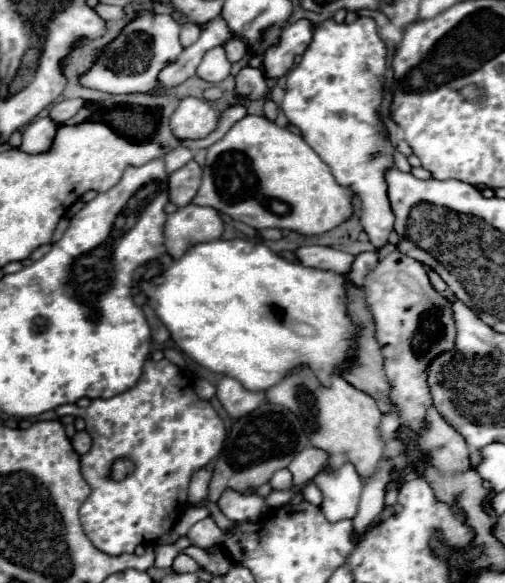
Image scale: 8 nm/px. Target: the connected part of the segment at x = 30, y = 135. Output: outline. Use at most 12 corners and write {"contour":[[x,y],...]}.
{"contour":[[49,118],[33,120],[23,130],[19,150],[49,150],[57,126]]}

